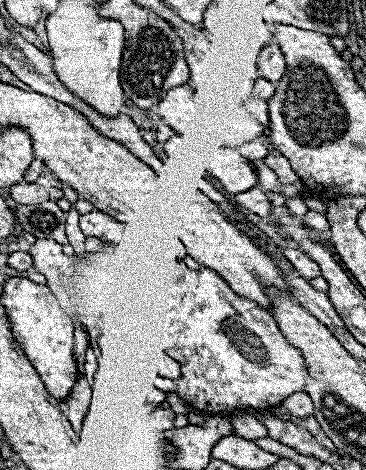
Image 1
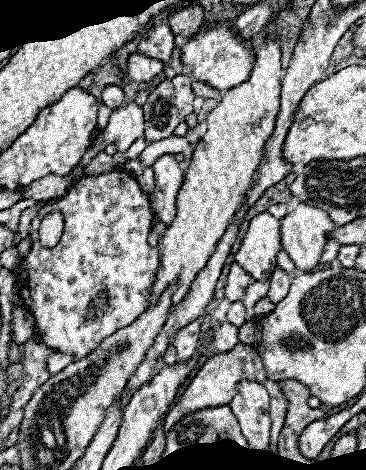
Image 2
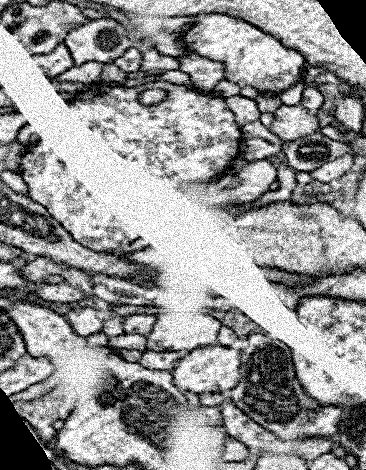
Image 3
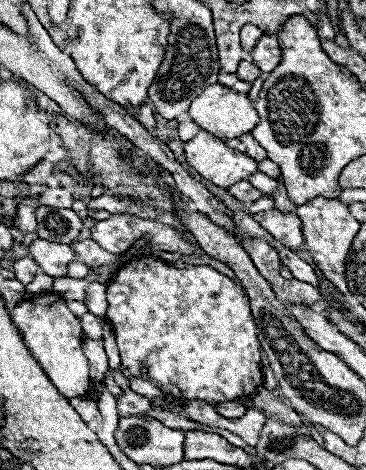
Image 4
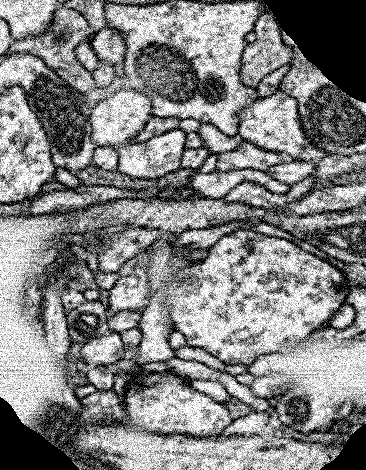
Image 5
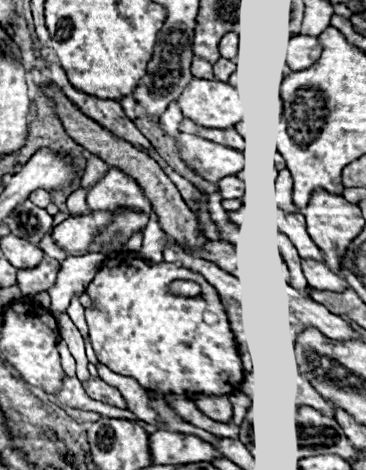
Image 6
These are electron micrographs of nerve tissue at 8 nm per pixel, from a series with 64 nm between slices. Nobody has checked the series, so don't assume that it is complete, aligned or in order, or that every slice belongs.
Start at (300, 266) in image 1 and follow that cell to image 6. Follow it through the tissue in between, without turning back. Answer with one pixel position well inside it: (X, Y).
(320, 277)

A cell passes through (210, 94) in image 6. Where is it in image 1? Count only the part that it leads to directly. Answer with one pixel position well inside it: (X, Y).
(186, 111)

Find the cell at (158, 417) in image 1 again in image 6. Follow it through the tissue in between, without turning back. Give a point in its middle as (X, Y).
(97, 389)

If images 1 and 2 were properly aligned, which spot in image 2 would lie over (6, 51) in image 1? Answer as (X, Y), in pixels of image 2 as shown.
(312, 33)

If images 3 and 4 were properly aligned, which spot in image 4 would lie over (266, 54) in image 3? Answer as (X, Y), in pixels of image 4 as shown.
(44, 329)

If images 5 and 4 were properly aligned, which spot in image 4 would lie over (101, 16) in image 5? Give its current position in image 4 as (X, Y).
(288, 26)

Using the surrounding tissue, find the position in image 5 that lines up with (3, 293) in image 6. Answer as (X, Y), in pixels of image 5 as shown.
(115, 396)

